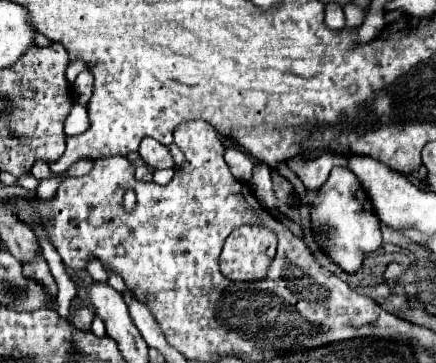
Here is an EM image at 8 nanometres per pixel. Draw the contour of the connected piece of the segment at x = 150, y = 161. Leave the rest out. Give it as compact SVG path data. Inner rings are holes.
M149 137L145 141L141 141L139 155L151 169L165 169L165 167L173 167L175 165L173 157L167 151L167 147L161 145L159 141L149 139Z

